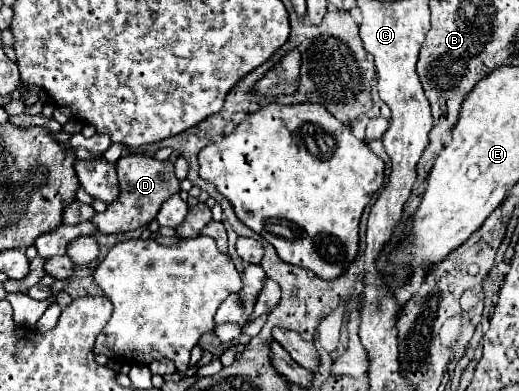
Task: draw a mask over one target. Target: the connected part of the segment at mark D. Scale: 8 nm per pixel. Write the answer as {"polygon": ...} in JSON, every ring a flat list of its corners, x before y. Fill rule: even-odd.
{"polygon":[[127,154,121,156,115,162,117,176,119,176,119,188,121,194,117,200,107,204,107,210,101,214,95,214,91,222,101,234,113,234,113,232,129,232,147,226,159,212,163,200,179,192,179,180,173,174,173,166,169,162,159,162,155,158,143,156,143,154]]}

